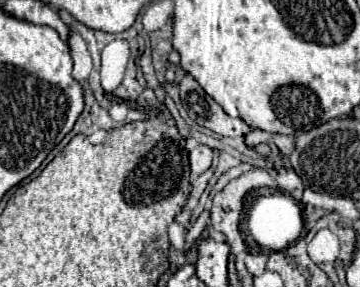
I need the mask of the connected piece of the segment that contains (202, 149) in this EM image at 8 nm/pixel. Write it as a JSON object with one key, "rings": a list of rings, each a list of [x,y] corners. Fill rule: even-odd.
{"rings":[[[199,145],[189,153],[189,163],[191,163],[191,171],[195,175],[201,175],[203,171],[207,171],[211,167],[211,159],[213,159],[213,151],[207,145]]]}

